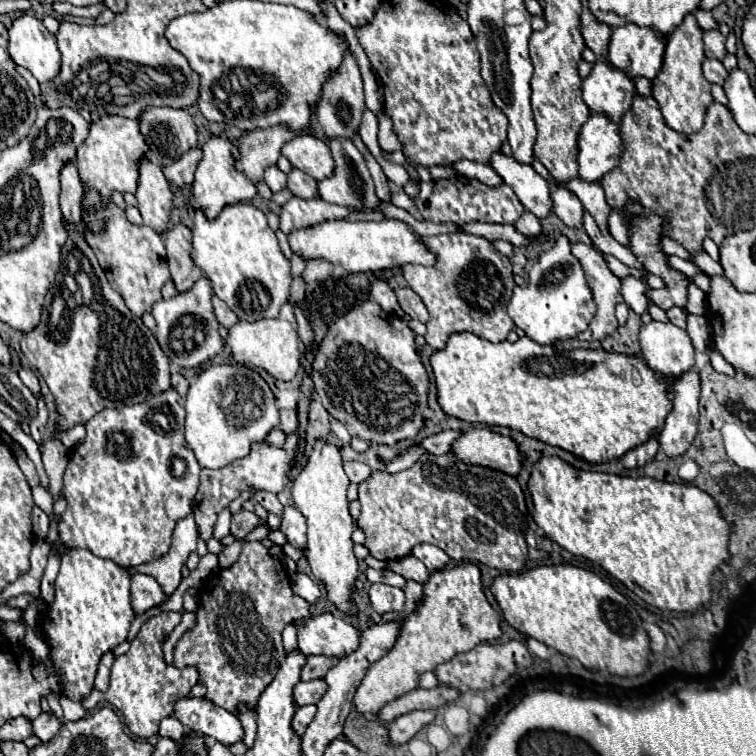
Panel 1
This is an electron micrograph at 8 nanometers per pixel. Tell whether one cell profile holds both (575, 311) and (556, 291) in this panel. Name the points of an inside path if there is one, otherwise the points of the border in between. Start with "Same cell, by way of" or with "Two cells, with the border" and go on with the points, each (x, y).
Same cell, by way of (565, 306)

